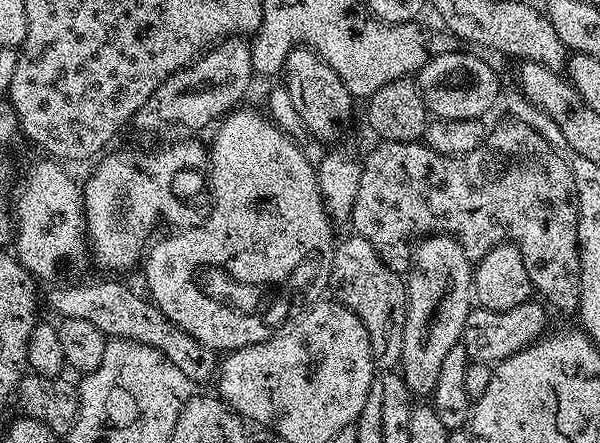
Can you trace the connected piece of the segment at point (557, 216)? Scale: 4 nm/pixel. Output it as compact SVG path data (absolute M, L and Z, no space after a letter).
M516 121L504 122L499 124L494 131L492 128L486 134L485 140L475 149L471 149L471 153L456 157L437 155L421 141L416 143L374 142L374 147L366 155L363 155L361 176L359 177L359 193L355 193L355 209L351 220L352 230L356 234L362 235L367 241L367 245L371 245L371 249L375 249L375 253L383 261L383 265L387 265L387 269L398 273L408 272L415 250L414 243L426 235L451 236L455 241L459 241L459 245L465 250L471 261L482 259L492 247L497 247L500 243L511 242L517 246L519 253L523 253L523 265L527 265L527 277L531 277L534 292L538 296L542 295L540 298L550 308L553 306L557 311L576 312L579 305L579 293L581 292L581 262L577 252L577 186L575 185L570 160L568 158L564 159L566 156L562 152L556 151L544 137L535 133L535 129L531 129L531 125L523 125Z

